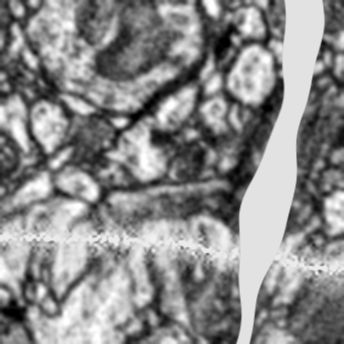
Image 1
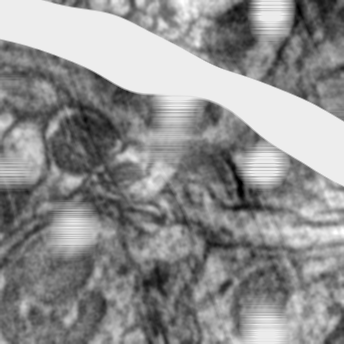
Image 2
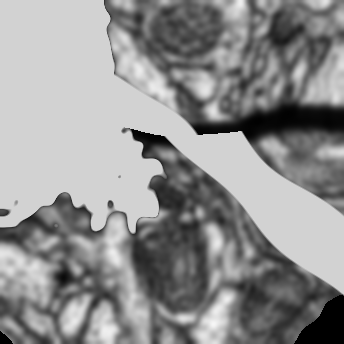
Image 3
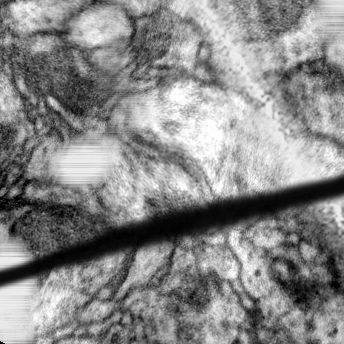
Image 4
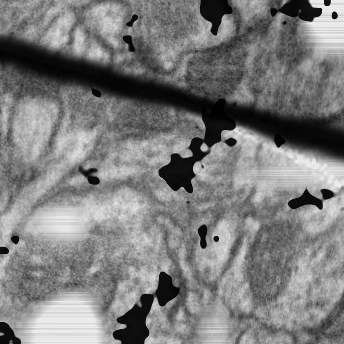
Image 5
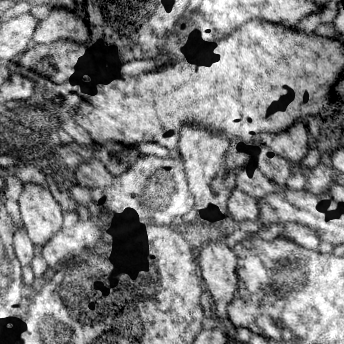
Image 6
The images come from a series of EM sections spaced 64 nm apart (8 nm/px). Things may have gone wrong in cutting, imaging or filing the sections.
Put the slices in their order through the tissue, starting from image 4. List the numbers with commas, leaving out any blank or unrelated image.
4, 6, 1, 5, 2, 3

